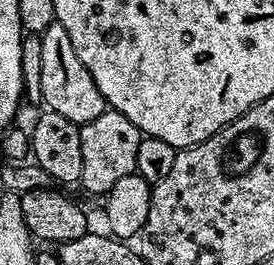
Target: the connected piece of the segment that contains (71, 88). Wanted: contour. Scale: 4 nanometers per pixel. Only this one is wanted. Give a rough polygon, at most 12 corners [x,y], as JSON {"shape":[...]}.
{"shape":[[39,34],[45,106],[75,125],[106,108],[70,34]]}

